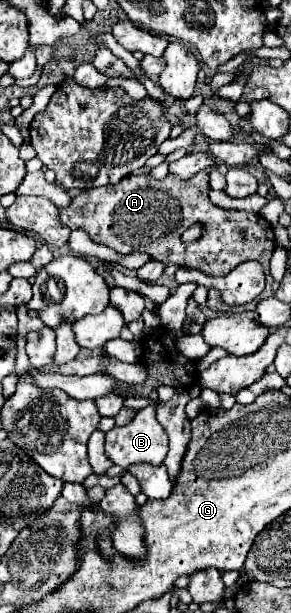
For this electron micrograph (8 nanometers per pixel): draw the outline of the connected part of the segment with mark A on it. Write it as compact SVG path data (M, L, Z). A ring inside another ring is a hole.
M197 172L189 180L181 180L173 174L167 174L163 180L139 174L127 176L113 186L83 190L71 198L69 206L59 208L59 216L61 222L71 230L85 230L93 242L105 244L121 256L131 252L147 252L165 264L197 268L209 276L227 276L237 264L245 260L259 260L267 276L267 286L261 296L273 296L269 260L275 250L275 234L271 224L259 214L223 210L209 200L207 192L209 176L205 172ZM193 224L203 224L201 240L183 244L179 236Z

